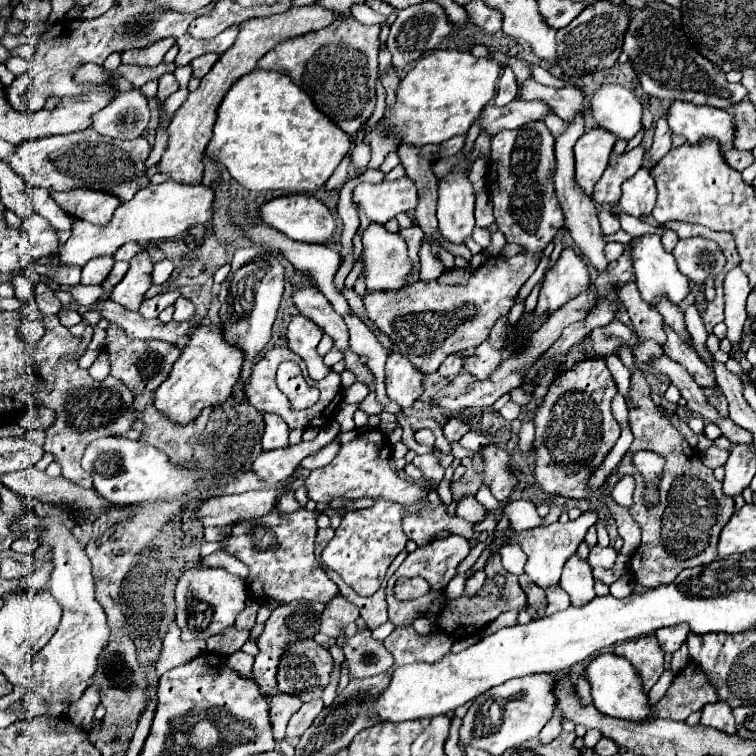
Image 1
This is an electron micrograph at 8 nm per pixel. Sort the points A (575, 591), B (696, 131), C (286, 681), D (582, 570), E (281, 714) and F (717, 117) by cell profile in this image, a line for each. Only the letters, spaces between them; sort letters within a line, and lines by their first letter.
A D
B F
C
E

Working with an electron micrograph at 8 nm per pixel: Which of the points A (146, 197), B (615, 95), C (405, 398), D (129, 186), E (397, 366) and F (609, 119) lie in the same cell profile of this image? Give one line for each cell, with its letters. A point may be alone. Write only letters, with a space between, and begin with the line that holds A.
A
B F
C E
D

